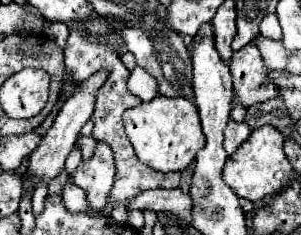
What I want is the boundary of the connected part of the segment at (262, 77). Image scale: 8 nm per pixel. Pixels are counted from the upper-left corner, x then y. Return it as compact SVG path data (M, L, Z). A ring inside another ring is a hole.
M254 42L246 44L242 52L232 54L230 74L234 82L234 100L242 106L252 106L278 96L278 86L268 78L268 68Z

